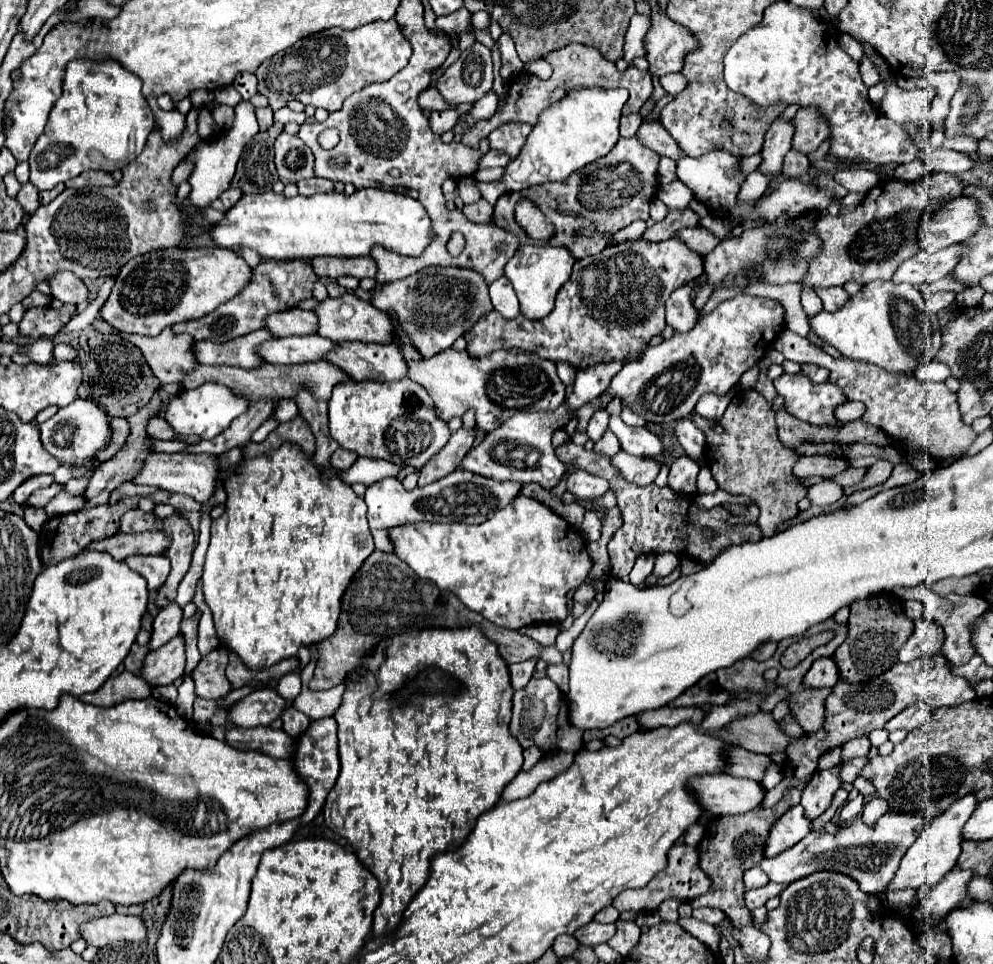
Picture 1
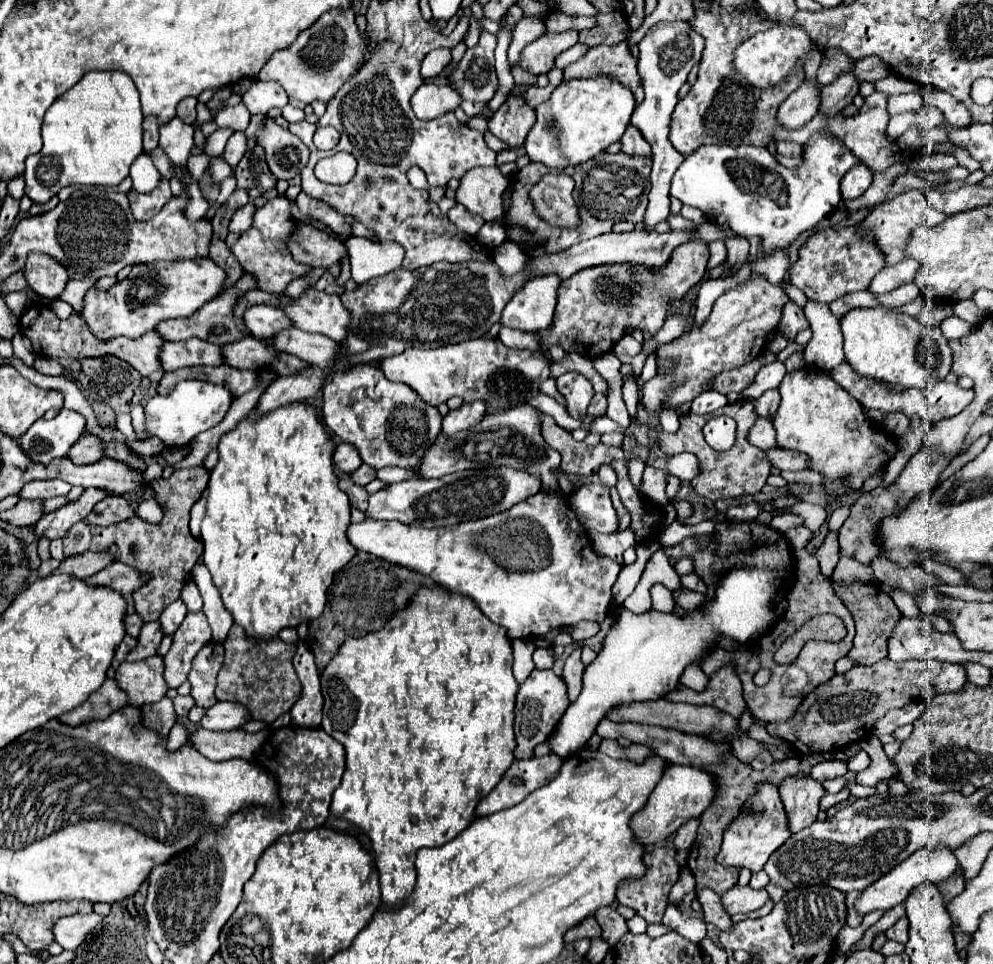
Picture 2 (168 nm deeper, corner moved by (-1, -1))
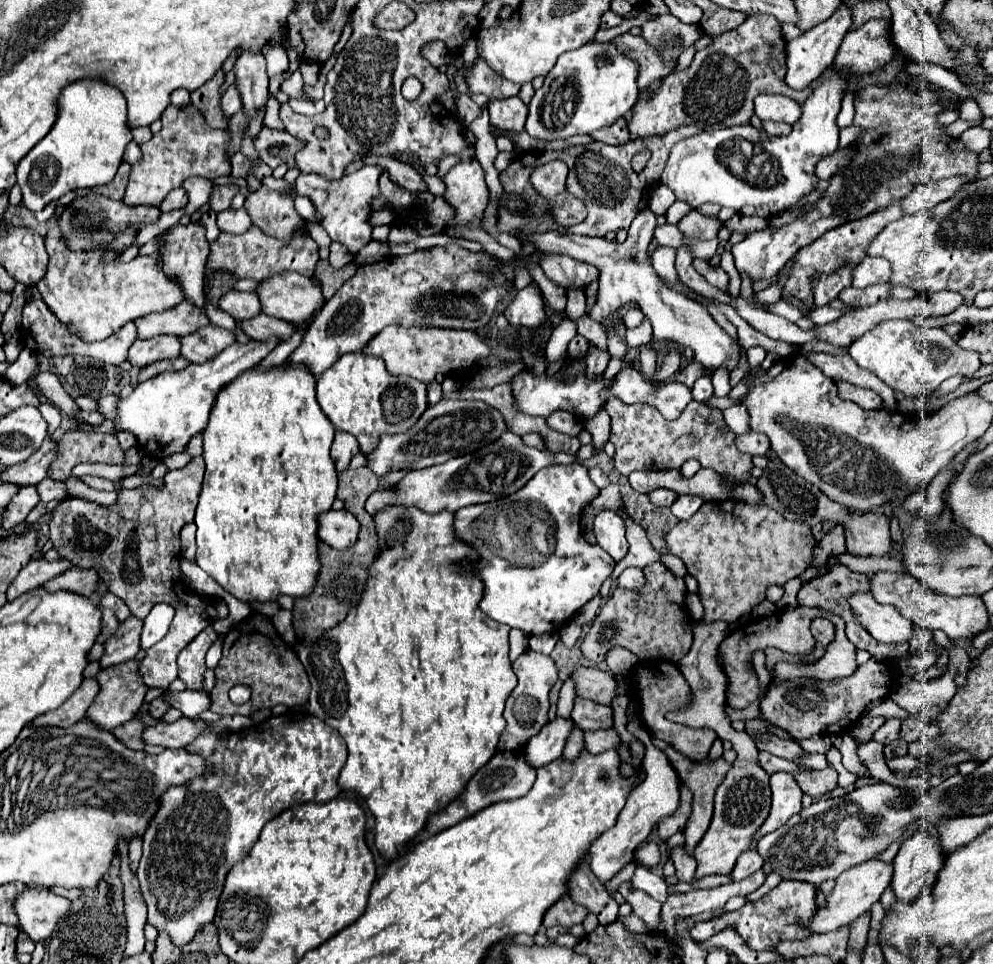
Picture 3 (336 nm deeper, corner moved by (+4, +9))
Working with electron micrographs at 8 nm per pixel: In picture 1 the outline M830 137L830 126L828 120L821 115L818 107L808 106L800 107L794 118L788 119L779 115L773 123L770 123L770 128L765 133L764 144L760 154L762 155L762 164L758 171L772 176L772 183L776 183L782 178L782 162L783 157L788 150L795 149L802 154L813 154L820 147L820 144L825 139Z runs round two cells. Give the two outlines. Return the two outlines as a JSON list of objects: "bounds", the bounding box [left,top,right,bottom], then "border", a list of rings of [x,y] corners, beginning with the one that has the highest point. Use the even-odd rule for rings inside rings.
[{"bounds":[792,107,830,154],"border":[[[800,107],[792,122],[795,130],[792,149],[802,154],[813,154],[830,137],[828,120],[821,115],[818,107]]]},{"bounds":[758,115,795,183],"border":[[[779,115],[765,133],[764,144],[760,154],[762,164],[758,171],[772,176],[772,183],[782,178],[783,157],[788,150],[792,150],[793,136],[795,135],[792,119]]]}]

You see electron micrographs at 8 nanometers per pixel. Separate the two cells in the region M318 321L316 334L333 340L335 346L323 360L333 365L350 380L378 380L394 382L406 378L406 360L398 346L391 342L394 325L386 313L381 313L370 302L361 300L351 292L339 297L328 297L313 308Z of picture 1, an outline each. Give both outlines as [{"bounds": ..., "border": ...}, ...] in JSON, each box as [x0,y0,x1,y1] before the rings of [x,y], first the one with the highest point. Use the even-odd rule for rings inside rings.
[{"bounds":[313,292,394,344],"border":[[[346,292],[339,297],[328,297],[319,301],[313,308],[313,313],[318,321],[316,334],[329,338],[333,342],[359,341],[376,344],[391,343],[394,325],[386,313],[381,313],[370,302],[361,300],[351,292]]]},{"bounds":[323,341,406,382],"border":[[[359,341],[336,342],[328,354],[323,355],[328,365],[333,365],[350,380],[378,380],[379,382],[394,382],[406,378],[406,360],[401,350],[393,342],[389,344],[366,343]]]}]

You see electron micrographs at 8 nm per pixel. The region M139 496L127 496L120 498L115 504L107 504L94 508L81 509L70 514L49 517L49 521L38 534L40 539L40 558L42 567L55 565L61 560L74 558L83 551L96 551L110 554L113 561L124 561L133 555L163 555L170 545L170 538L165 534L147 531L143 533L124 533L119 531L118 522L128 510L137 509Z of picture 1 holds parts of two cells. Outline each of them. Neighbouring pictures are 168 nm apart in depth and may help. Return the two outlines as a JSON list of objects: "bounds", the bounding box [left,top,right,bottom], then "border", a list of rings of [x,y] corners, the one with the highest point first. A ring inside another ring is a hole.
[{"bounds":[38,496,139,567],"border":[[[127,496],[120,498],[115,504],[107,504],[94,508],[81,509],[70,514],[62,514],[61,516],[49,517],[49,521],[38,534],[40,539],[40,558],[42,567],[55,565],[61,560],[74,558],[75,555],[82,552],[90,542],[96,542],[109,538],[119,531],[118,522],[128,510],[137,509],[139,496]]]},{"bounds":[83,531,170,561],"border":[[[118,531],[109,538],[90,542],[83,553],[88,553],[88,551],[107,553],[113,557],[113,561],[124,561],[125,558],[133,555],[163,555],[169,545],[170,538],[162,533],[154,531],[124,533]]]}]

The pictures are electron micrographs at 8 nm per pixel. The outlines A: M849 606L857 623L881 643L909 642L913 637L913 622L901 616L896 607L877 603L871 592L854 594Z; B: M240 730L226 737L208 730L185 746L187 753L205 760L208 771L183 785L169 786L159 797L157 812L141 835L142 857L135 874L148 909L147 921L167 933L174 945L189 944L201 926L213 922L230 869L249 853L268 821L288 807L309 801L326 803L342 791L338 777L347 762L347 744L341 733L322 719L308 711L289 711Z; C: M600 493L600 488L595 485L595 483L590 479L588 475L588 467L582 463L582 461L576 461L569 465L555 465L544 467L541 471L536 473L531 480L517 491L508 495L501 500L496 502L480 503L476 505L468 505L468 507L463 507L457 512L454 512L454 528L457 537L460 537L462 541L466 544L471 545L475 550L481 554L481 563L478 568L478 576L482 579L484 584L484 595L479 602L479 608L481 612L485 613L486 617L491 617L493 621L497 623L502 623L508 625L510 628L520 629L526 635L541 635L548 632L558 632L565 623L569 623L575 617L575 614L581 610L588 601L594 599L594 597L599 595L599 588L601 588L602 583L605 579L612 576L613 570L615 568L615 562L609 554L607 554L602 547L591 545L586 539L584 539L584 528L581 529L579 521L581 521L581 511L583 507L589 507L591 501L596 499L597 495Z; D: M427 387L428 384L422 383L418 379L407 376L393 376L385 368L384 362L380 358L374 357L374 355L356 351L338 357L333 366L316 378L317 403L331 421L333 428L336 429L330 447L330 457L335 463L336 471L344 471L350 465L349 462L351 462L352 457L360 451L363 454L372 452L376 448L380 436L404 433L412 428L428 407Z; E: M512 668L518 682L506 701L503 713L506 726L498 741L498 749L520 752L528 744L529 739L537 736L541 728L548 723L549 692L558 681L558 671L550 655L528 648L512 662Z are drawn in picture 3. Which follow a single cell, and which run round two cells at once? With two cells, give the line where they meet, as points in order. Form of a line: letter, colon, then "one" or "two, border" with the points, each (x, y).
A: one
B: one
C: one
D: two, border (336, 430), (349, 432), (356, 439), (360, 450)
E: one

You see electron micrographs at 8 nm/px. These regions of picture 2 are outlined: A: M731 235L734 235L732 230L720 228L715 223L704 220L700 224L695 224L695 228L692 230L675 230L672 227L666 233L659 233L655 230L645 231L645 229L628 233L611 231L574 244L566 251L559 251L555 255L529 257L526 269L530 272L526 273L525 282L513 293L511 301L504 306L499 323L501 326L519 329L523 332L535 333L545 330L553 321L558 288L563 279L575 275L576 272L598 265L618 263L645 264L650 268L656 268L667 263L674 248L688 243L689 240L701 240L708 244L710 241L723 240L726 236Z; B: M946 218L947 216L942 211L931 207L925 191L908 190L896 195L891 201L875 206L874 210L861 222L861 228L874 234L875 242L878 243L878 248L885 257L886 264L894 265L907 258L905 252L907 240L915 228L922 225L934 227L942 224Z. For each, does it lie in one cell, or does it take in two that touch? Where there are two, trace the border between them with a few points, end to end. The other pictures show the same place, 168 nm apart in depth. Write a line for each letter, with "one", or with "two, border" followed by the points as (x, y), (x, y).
A: two, border (529, 272), (555, 273), (562, 279)
B: one

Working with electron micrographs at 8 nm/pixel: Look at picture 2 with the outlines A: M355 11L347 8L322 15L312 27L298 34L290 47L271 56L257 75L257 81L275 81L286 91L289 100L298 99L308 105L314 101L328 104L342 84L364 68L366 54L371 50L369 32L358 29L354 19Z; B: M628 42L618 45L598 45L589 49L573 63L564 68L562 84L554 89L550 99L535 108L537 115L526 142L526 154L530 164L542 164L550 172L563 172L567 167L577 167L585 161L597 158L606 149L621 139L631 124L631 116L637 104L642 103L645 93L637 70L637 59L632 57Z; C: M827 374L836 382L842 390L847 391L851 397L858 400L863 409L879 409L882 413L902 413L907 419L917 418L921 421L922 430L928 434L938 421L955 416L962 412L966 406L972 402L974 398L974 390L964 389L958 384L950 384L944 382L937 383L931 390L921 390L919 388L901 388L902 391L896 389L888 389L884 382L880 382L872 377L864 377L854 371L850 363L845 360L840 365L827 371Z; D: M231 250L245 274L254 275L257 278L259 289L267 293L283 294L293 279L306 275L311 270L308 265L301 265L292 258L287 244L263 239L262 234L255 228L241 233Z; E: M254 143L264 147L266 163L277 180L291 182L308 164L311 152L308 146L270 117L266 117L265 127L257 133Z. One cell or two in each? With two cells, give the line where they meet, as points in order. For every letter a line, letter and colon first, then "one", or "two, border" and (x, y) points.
A: one
B: two, border (562, 84), (572, 78), (604, 75), (623, 84), (633, 94), (637, 103)
C: one
D: one
E: one

